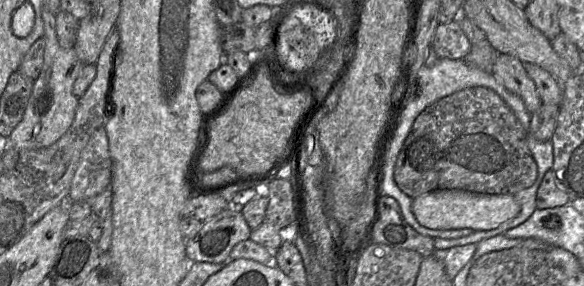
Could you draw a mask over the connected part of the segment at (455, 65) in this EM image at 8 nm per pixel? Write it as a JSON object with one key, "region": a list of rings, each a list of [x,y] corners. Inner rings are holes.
{"region":[[[439,58],[433,66],[423,65],[417,73],[417,90],[407,97],[407,104],[404,109],[400,112],[399,125],[392,137],[391,142],[387,147],[387,151],[384,158],[384,177],[382,182],[383,195],[393,197],[399,204],[403,217],[406,222],[419,234],[429,236],[433,239],[444,238],[444,239],[454,239],[463,236],[467,236],[473,232],[473,229],[463,228],[463,229],[429,229],[422,226],[414,216],[412,212],[412,198],[406,195],[400,190],[394,180],[394,168],[401,150],[401,147],[408,136],[411,127],[418,117],[418,115],[429,105],[438,101],[439,99],[446,97],[456,91],[460,91],[469,87],[483,86],[495,91],[504,102],[512,109],[523,128],[527,132],[527,143],[528,143],[528,133],[531,121],[531,113],[526,109],[523,100],[509,91],[495,76],[492,72],[484,71],[471,64],[469,64],[465,59],[451,59],[451,58]]]}

